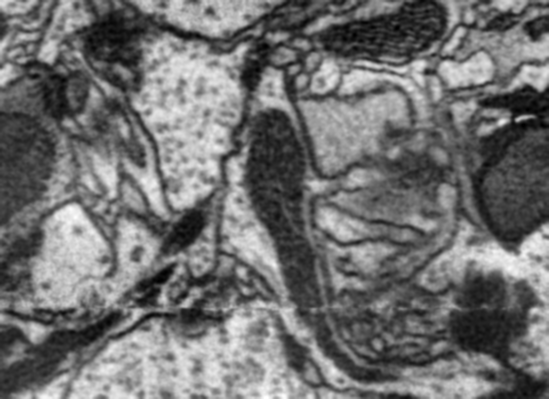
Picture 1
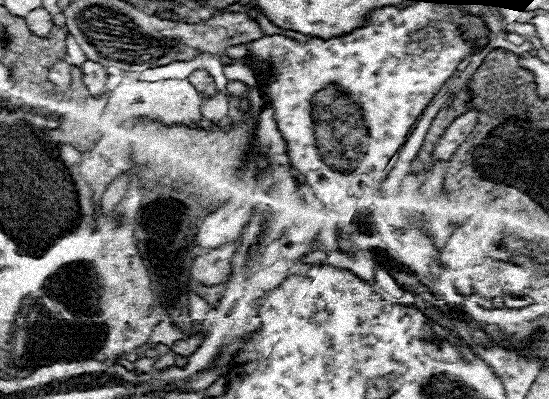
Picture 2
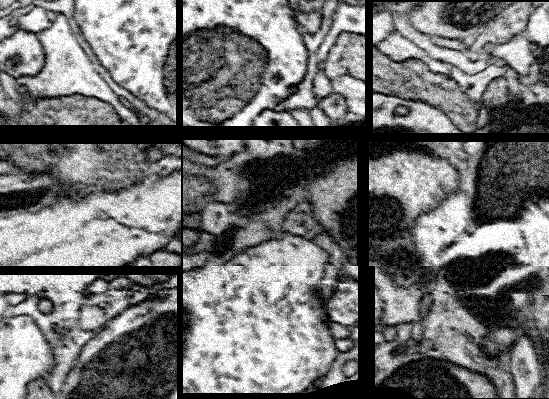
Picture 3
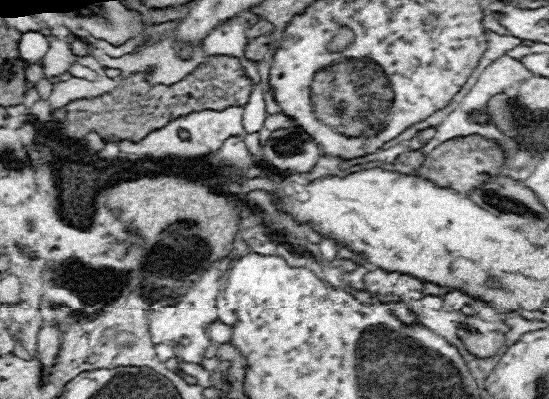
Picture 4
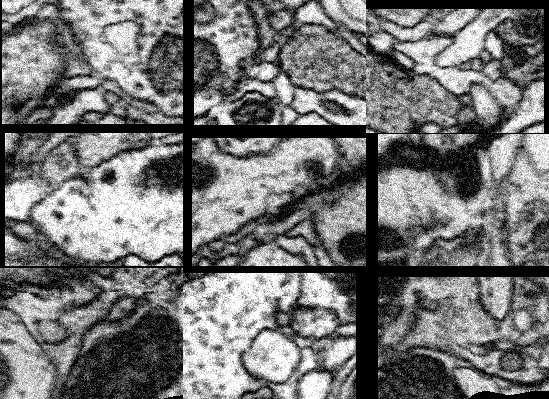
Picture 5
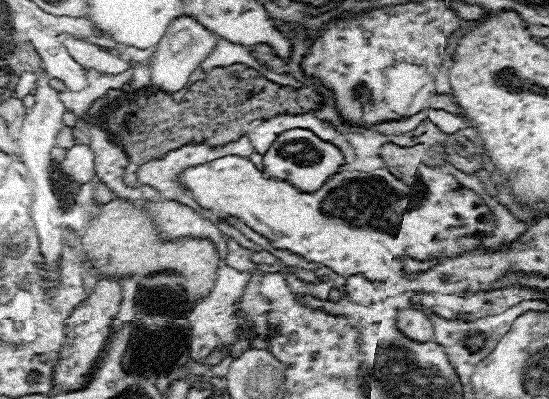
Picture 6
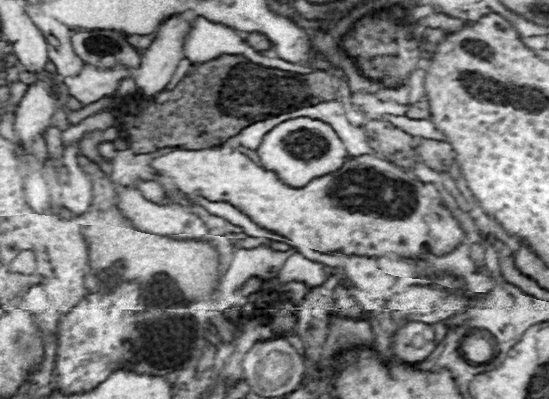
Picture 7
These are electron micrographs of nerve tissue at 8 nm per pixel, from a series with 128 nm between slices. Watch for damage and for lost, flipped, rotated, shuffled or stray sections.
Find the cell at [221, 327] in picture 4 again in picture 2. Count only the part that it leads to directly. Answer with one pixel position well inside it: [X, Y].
[186, 348]

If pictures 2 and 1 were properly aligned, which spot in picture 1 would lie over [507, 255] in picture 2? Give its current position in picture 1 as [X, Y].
[54, 262]

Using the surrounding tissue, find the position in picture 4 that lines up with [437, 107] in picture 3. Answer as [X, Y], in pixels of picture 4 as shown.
[136, 120]

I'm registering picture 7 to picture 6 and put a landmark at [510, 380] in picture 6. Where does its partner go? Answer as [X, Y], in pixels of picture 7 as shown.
[518, 394]

